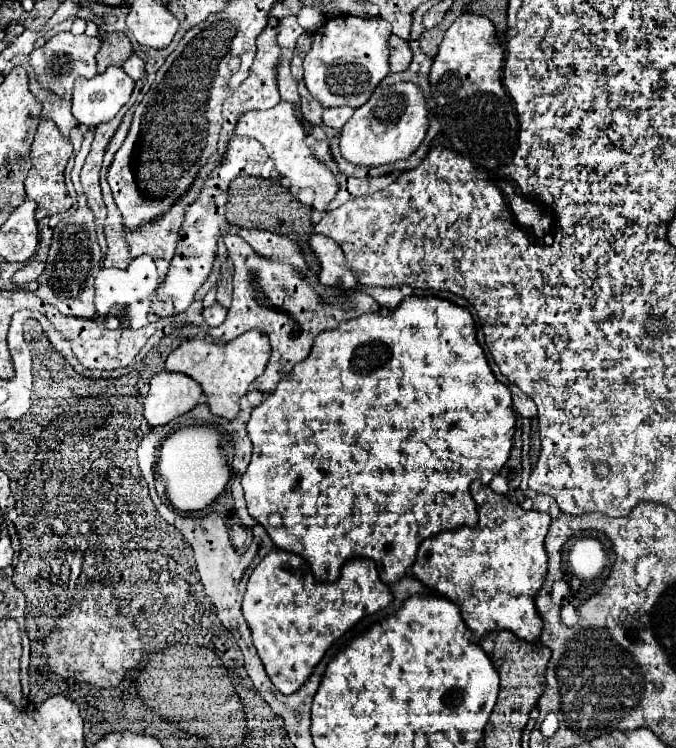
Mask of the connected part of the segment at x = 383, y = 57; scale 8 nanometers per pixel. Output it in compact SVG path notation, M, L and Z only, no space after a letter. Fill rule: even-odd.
M337 16L327 20L313 32L313 46L303 60L305 84L311 96L325 108L345 104L351 108L363 106L389 72L389 36L391 24L383 18Z

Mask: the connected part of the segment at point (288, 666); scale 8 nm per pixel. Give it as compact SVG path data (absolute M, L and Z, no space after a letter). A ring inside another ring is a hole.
M273 548L249 576L243 614L271 682L281 694L293 694L305 684L317 662L337 638L363 616L389 606L389 602L389 586L379 580L377 566L369 558L347 560L339 580L323 584L315 580L305 558Z

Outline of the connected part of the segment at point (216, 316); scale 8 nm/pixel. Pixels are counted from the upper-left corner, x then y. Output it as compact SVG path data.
M213 304L211 308L203 310L203 318L205 318L207 326L221 326L225 316L227 316L227 310L221 304Z

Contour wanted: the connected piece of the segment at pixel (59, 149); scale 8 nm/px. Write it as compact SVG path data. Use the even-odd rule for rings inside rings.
M41 120L39 128L35 132L35 140L31 144L33 166L31 166L27 180L25 180L27 196L37 202L37 214L35 214L37 220L59 214L59 212L67 212L71 208L73 200L67 194L67 186L65 186L65 180L63 180L63 172L65 172L65 166L67 166L67 160L69 160L71 154L73 154L73 146L67 138L61 136L55 122L53 120Z

